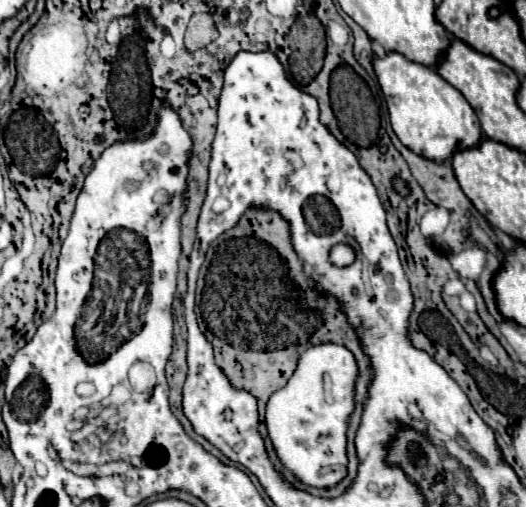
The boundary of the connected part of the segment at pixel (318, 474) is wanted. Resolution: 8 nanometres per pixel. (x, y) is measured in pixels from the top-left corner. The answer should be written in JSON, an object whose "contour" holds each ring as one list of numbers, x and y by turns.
{"contour":[[323,343,307,349,299,357,297,371,293,377,287,381,283,389,271,395,267,403,267,429,269,437,275,445,275,451,283,465,297,475,299,481,305,485,313,487,333,487,339,483,345,473,347,473,347,455,345,455,345,445,347,445,347,421,353,411,353,383,357,377,357,363,355,357,351,355,349,349,335,345,335,343]]}

